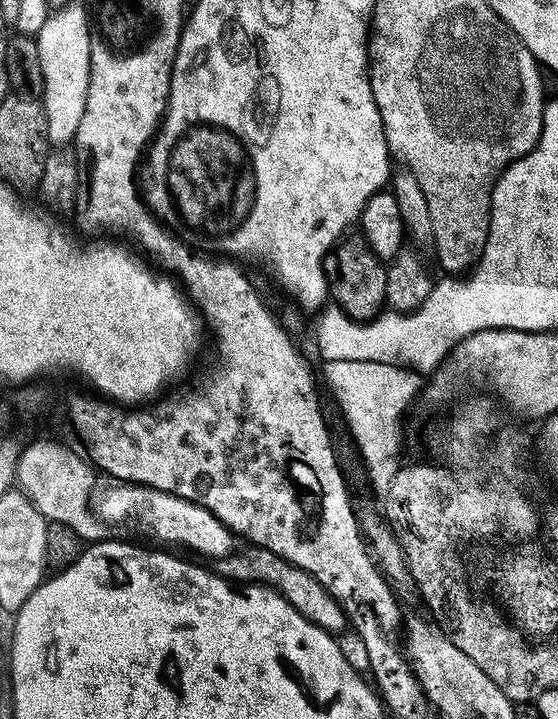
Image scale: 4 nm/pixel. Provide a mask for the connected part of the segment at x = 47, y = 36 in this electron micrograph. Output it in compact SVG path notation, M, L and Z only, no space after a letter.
M72 2L65 8L53 11L35 37L38 60L42 62L42 103L48 138L53 145L64 146L76 139L78 122L82 122L82 114L86 110L90 78L94 74L92 36L88 33L88 16L83 6Z

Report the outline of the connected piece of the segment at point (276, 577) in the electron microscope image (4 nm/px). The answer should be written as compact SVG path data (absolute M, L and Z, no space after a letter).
M249 547L249 552L237 551L229 554L219 561L218 571L221 576L233 582L247 582L249 584L262 584L279 592L280 595L298 610L310 622L314 622L319 628L336 634L340 627L345 627L346 617L342 605L320 584L318 578L311 575L306 570L291 564L290 562L276 556L270 550Z

